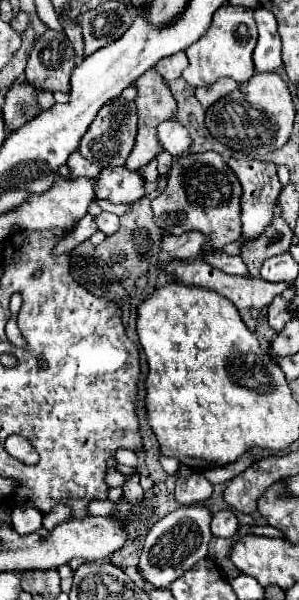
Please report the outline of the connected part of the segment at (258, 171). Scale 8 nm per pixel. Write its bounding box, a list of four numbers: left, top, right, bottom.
[228,159,282,241]

